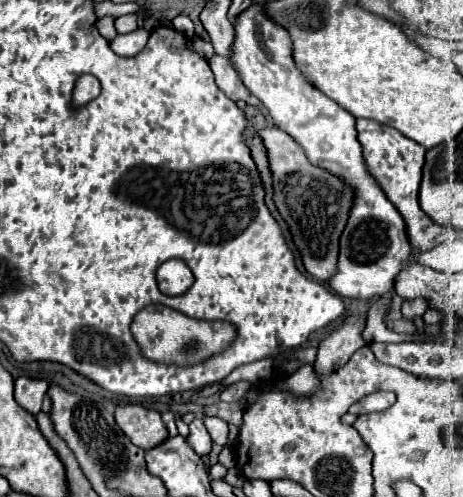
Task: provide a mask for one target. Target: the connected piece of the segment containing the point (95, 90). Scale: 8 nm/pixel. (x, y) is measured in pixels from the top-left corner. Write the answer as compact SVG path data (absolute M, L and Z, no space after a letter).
M83 74L79 80L77 80L77 84L75 84L75 90L73 90L73 102L77 104L77 106L81 106L81 104L87 104L89 100L93 100L97 94L99 94L99 90L101 90L101 84L99 84L99 80L95 78L95 76L91 76L91 74Z

